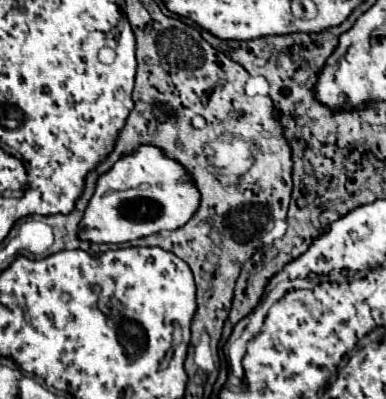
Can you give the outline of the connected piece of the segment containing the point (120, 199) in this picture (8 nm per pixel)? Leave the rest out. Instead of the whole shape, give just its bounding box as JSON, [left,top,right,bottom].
[79,144,201,244]

